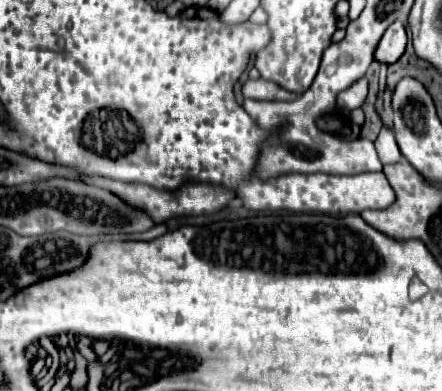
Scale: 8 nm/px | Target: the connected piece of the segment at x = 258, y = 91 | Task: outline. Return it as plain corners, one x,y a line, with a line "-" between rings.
264,78
248,80
242,86
242,92
244,92
244,98
256,98
256,100
296,100
298,98
296,94
292,94

